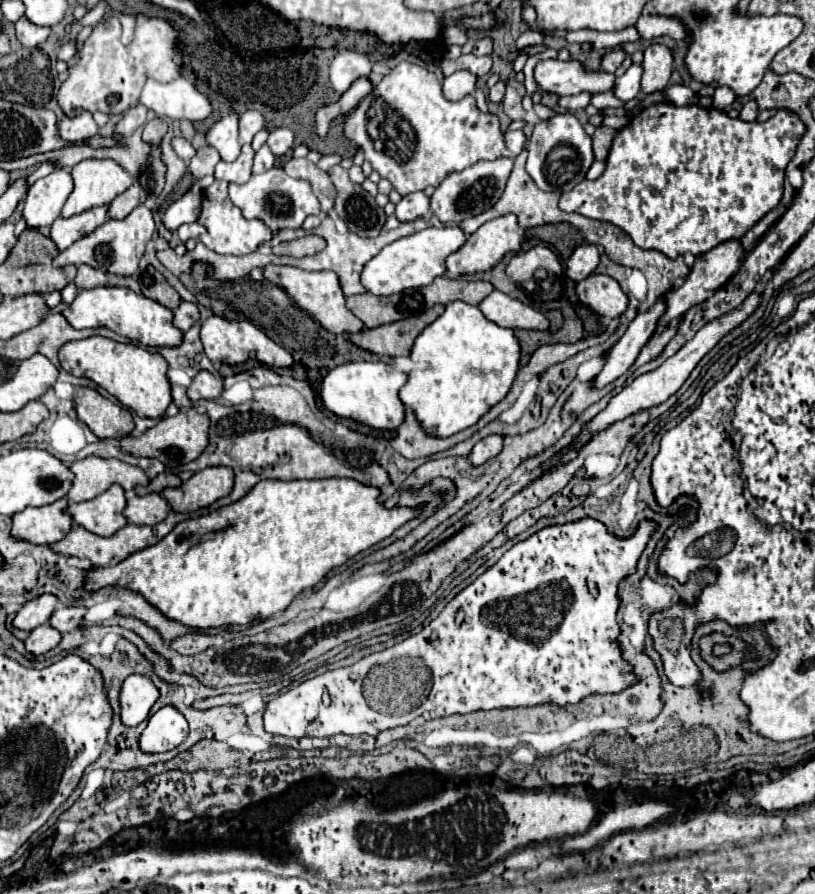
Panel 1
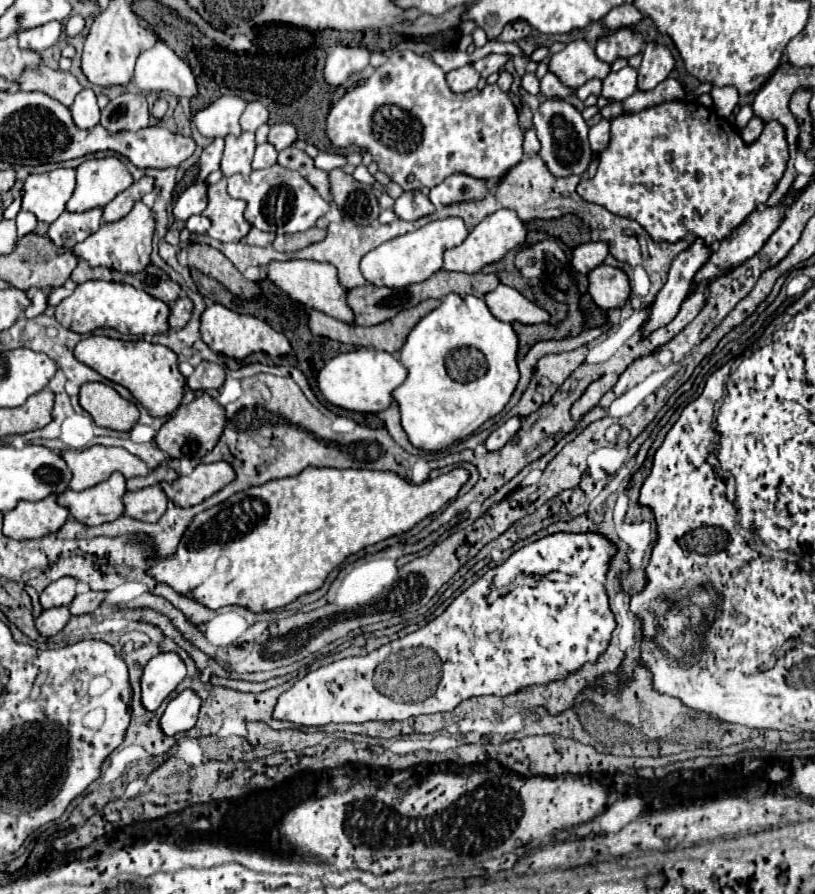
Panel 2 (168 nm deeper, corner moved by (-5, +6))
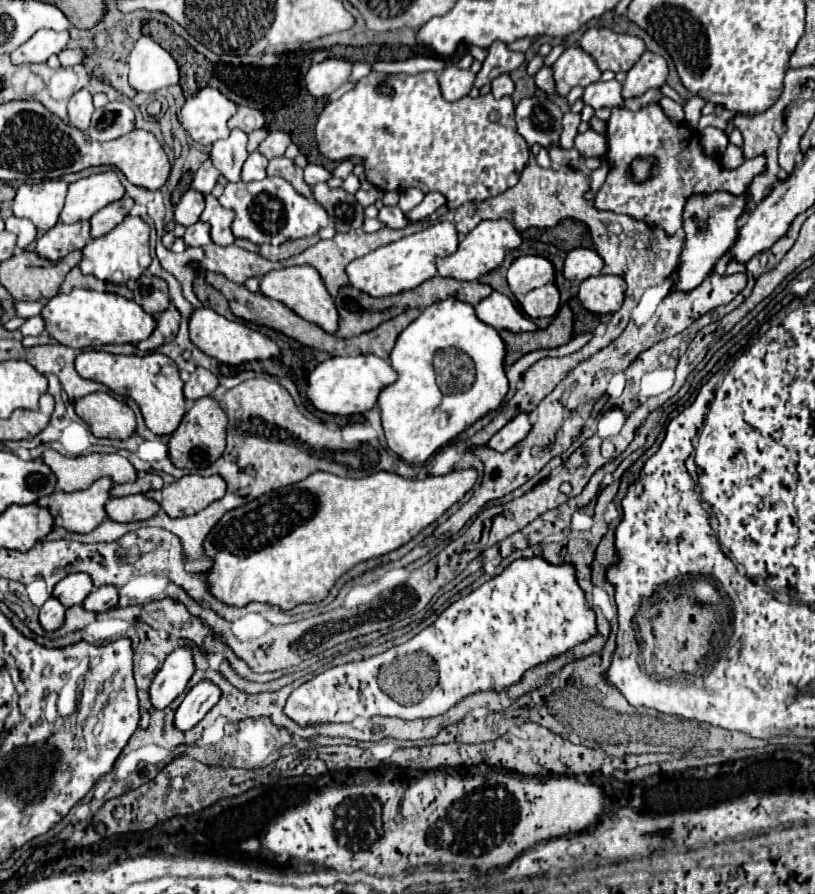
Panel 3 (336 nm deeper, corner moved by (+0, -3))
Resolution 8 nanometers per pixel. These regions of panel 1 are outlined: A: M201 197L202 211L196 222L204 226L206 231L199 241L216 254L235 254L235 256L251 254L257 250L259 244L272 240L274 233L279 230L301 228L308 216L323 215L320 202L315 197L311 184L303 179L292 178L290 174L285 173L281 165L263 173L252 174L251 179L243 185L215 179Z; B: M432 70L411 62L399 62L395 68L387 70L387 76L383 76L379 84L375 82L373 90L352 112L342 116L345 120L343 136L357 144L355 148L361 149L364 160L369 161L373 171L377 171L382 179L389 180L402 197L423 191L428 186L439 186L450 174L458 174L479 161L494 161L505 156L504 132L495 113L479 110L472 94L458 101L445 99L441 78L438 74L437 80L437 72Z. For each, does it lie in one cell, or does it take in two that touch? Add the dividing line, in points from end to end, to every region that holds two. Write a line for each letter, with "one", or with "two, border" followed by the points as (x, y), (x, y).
A: two, border (228, 183), (228, 197), (240, 209), (240, 212), (247, 218), (259, 219), (273, 233)
B: one

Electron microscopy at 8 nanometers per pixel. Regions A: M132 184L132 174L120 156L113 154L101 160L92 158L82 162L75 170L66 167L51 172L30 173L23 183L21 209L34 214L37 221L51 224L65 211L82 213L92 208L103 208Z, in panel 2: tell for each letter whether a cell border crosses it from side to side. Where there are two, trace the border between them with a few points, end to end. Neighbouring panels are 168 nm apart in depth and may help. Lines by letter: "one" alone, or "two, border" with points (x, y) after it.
A: two, border (75, 170), (74, 189), (65, 204), (66, 210)

